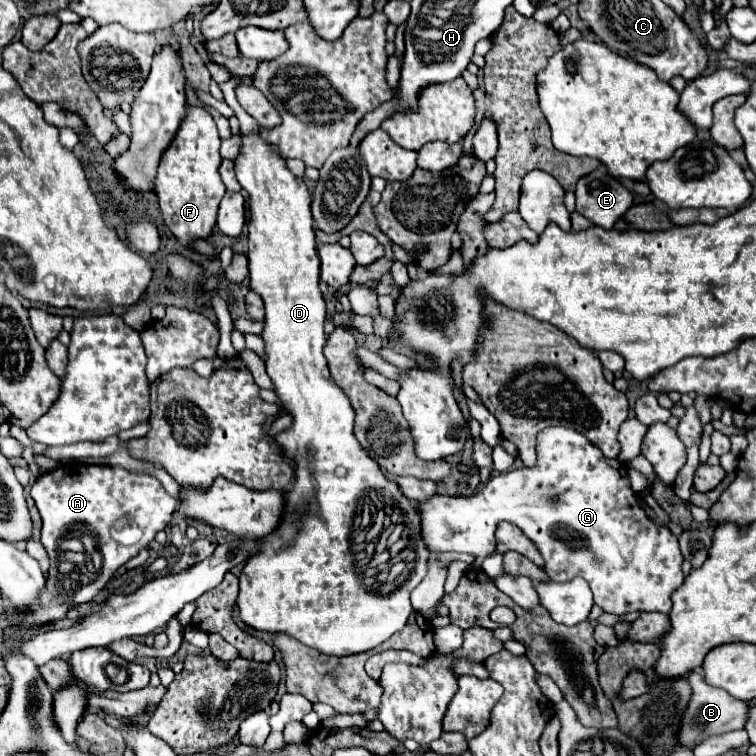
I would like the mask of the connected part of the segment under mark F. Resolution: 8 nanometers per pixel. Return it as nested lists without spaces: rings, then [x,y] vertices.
[[[188,107],[172,145],[162,155],[156,175],[156,195],[164,223],[178,243],[192,247],[196,239],[208,239],[216,225],[216,211],[226,189],[220,179],[218,167],[222,157],[218,153],[220,137],[212,115],[204,107]]]

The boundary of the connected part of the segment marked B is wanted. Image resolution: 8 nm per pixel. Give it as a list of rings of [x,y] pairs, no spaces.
[[[702,667],[694,669],[688,675],[688,683],[692,687],[692,697],[688,701],[688,709],[682,717],[682,725],[678,729],[678,741],[682,741],[682,745],[690,745],[690,749],[694,749],[696,745],[700,745],[706,737],[712,735],[722,735],[734,729],[742,729],[746,723],[746,715],[748,715],[748,707],[744,701],[738,701],[734,697],[730,697],[724,689],[718,687],[710,687],[704,681],[704,671]]]

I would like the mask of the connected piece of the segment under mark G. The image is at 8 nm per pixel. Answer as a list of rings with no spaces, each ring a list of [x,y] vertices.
[[[546,427],[538,433],[538,443],[536,443],[536,453],[538,453],[538,461],[534,467],[520,467],[520,469],[512,469],[506,475],[500,473],[496,477],[492,477],[482,489],[478,489],[472,495],[434,495],[430,497],[430,501],[420,501],[416,503],[418,513],[420,513],[420,525],[422,525],[422,539],[426,541],[426,549],[430,553],[440,553],[440,551],[458,551],[458,553],[472,553],[476,555],[476,563],[472,567],[480,567],[480,563],[484,561],[484,557],[488,557],[490,553],[494,553],[494,531],[498,527],[500,521],[508,521],[514,523],[516,527],[520,527],[524,531],[524,535],[528,539],[534,541],[534,545],[538,547],[538,551],[542,553],[544,561],[546,561],[546,573],[552,581],[570,581],[570,577],[584,577],[590,583],[590,589],[594,593],[594,603],[598,607],[602,607],[606,613],[614,613],[614,615],[624,615],[624,613],[632,613],[632,611],[660,611],[660,613],[670,613],[672,609],[672,601],[670,595],[674,593],[674,589],[678,589],[678,585],[682,585],[684,581],[684,573],[682,573],[682,553],[678,549],[678,539],[670,533],[670,529],[666,525],[658,525],[654,523],[646,511],[644,505],[638,501],[638,495],[630,489],[630,481],[626,477],[626,465],[614,459],[608,459],[602,455],[602,451],[588,441],[588,437],[584,437],[582,433],[578,433],[576,429],[570,427]]]

